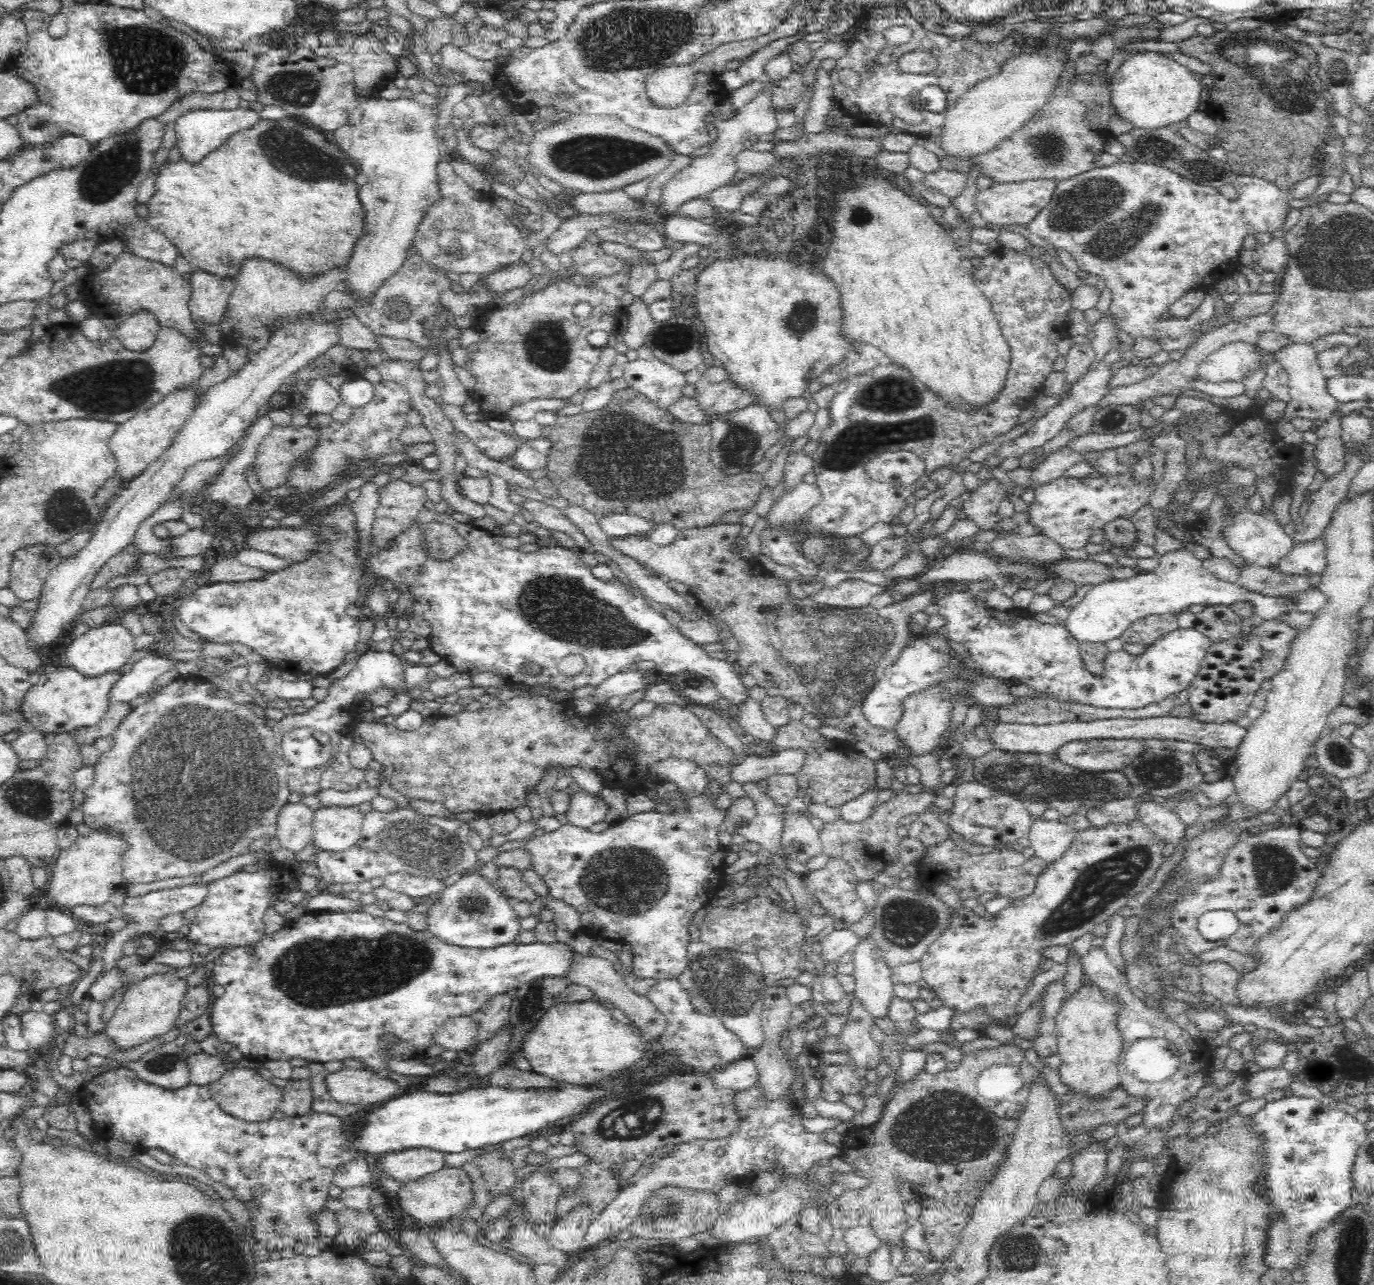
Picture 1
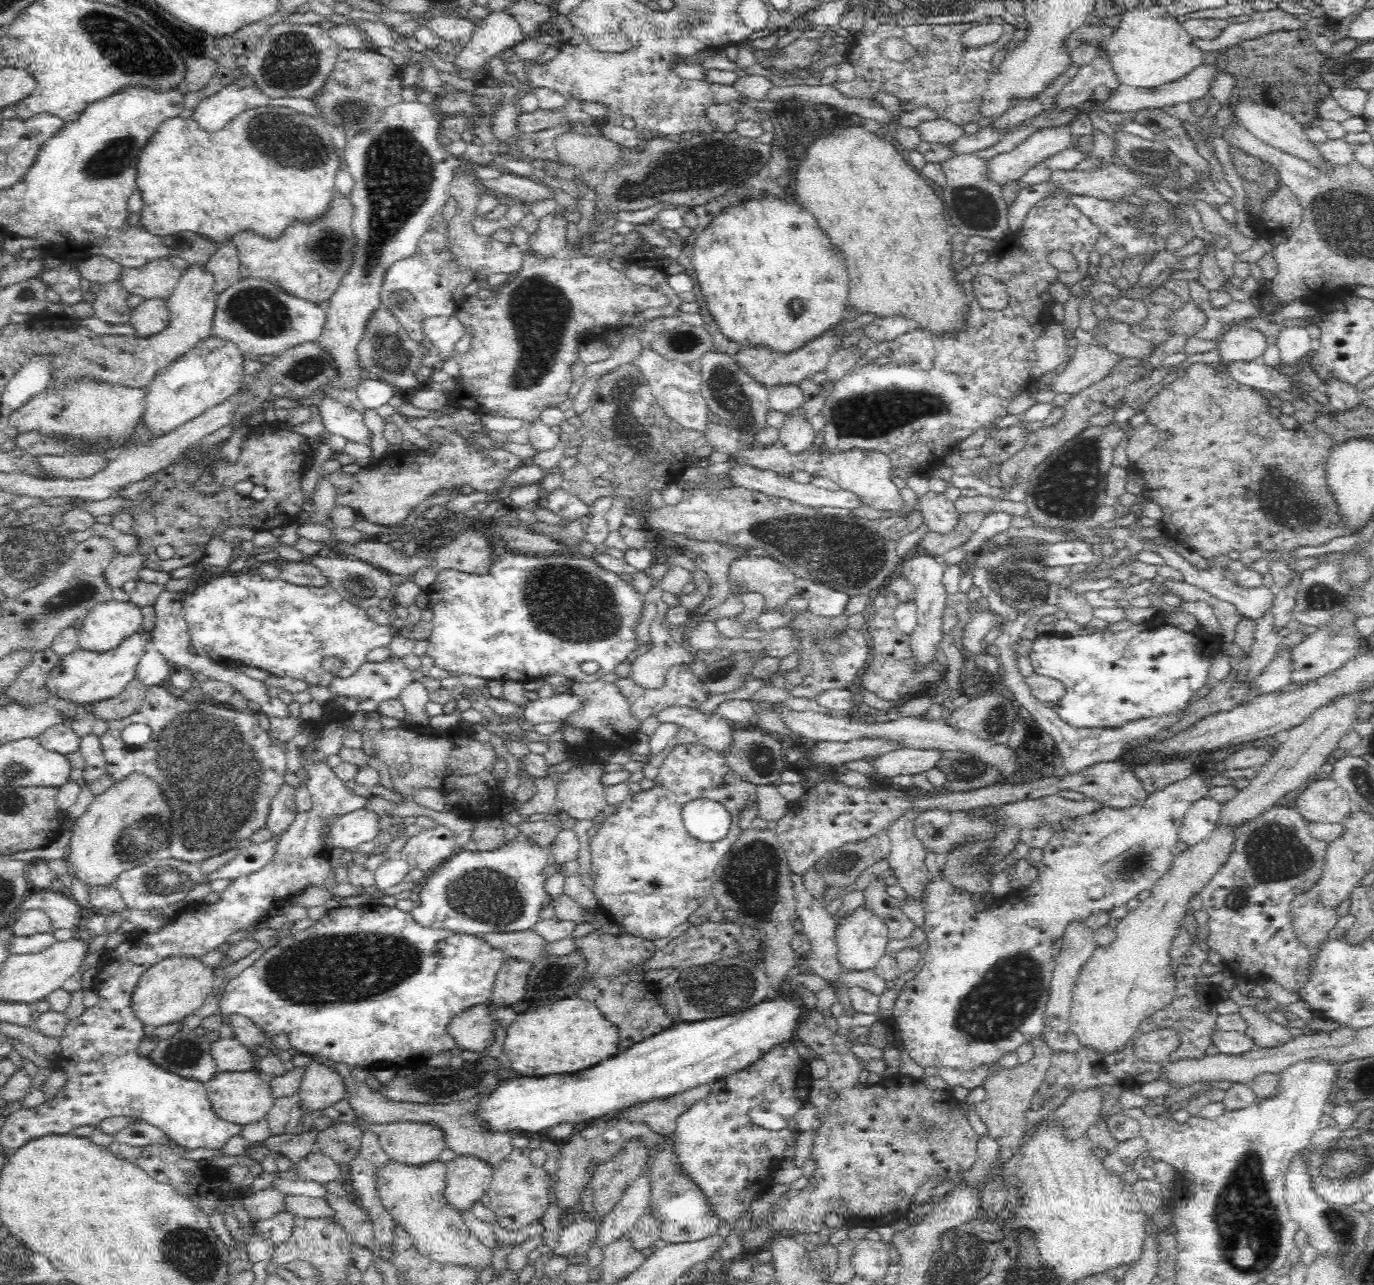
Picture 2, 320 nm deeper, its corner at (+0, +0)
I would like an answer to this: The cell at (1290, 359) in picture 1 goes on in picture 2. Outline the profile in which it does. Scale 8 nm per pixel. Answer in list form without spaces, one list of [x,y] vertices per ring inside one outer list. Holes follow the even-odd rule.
[[[1298,326],[1284,327],[1277,339],[1280,349],[1280,362],[1284,367],[1298,365],[1311,350],[1311,339],[1304,328]]]

